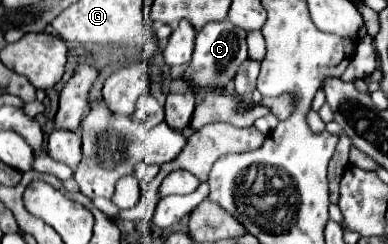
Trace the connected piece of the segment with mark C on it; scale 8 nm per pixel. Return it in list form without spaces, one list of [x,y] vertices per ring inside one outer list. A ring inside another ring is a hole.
[[[229,20],[223,22],[209,22],[203,30],[197,32],[195,50],[189,68],[183,72],[183,78],[189,80],[193,86],[209,86],[209,88],[227,88],[235,76],[239,64],[247,58],[247,42],[245,30],[233,26]]]

